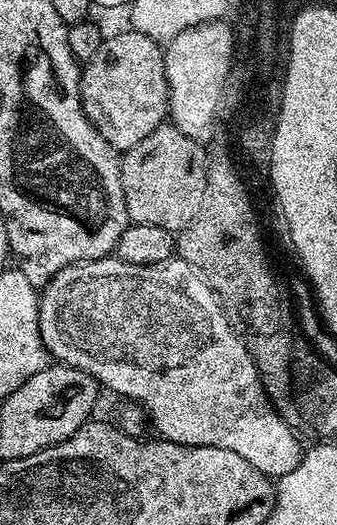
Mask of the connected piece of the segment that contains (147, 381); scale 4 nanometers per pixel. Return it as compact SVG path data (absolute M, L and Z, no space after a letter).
M118 258L105 260L87 260L83 264L71 264L65 270L61 270L42 289L39 297L39 320L41 338L48 348L50 355L60 364L68 364L70 368L79 368L89 373L94 380L99 381L104 389L116 392L119 396L128 396L128 401L138 402L145 409L146 415L155 423L155 428L160 437L172 440L178 444L192 444L193 446L221 446L225 450L233 450L245 458L261 474L272 478L278 478L289 474L303 459L304 445L299 445L300 437L295 429L291 428L283 417L275 411L275 405L267 399L267 392L263 388L263 382L259 375L259 368L255 364L255 357L249 354L249 350L243 345L243 340L236 332L232 332L227 315L223 313L223 305L219 303L218 296L207 285L203 275L192 266L190 262L182 258L172 258L160 264L146 264L137 266Z

